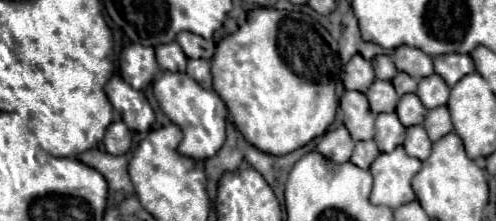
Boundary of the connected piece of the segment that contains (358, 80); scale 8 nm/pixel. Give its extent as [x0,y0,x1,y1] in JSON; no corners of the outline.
[344,54,374,92]

